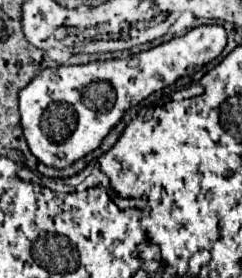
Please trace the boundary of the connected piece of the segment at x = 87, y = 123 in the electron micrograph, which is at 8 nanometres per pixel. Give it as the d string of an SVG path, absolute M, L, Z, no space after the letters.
M202 25L144 53L86 65L44 69L20 91L20 115L32 155L48 167L66 169L100 147L102 139L120 123L124 113L154 91L180 77L194 75L214 61L226 47L222 25Z

